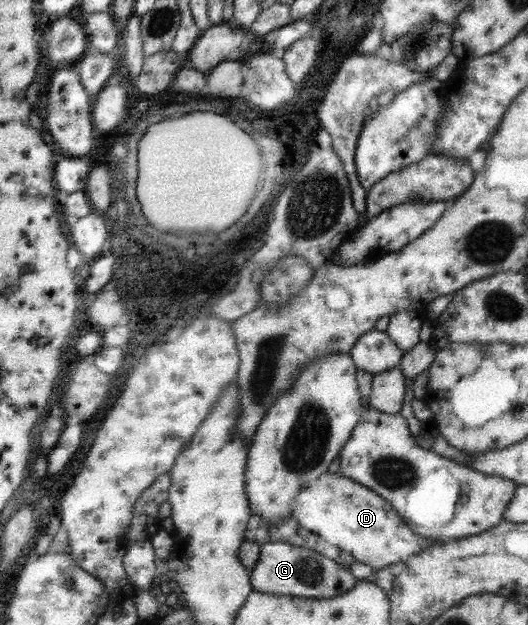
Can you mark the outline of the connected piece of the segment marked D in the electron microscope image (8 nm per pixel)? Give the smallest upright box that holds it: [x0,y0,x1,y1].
[291,470,433,569]

